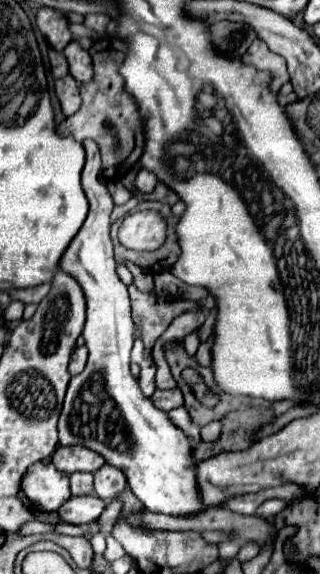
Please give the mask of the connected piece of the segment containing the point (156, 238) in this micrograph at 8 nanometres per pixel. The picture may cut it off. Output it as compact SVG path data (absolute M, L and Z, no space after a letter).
M157 211L129 215L119 229L120 243L135 251L154 251L165 243L167 221Z

